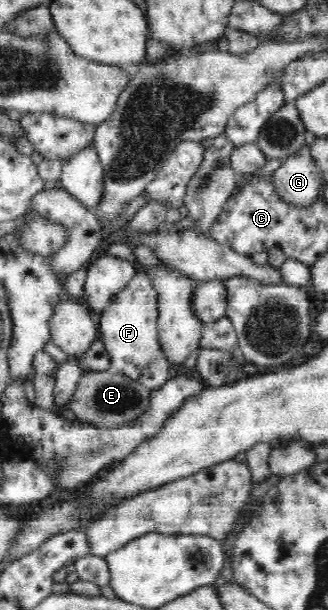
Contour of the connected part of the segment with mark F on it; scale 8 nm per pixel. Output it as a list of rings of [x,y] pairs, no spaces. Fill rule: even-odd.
[[[139,270],[132,280],[112,299],[109,307],[101,315],[97,315],[98,335],[104,343],[110,362],[108,370],[111,373],[123,374],[141,382],[145,387],[159,390],[169,379],[169,369],[162,357],[161,346],[158,345],[157,295],[152,287],[152,275]]]

